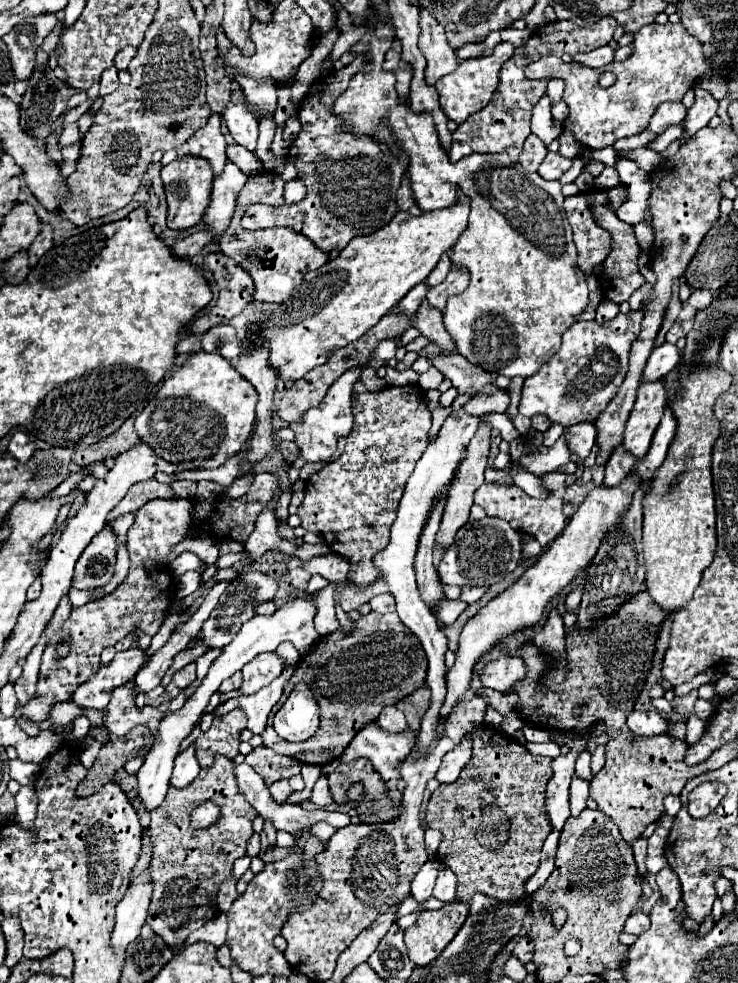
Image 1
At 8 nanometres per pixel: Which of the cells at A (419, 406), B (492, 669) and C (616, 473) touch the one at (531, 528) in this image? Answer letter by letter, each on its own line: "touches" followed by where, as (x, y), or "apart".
A: apart
B: apart
C: apart

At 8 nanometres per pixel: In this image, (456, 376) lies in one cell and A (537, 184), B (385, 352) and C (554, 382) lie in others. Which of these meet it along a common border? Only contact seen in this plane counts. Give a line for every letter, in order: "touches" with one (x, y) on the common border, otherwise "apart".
A: touches (474, 363)
B: apart
C: apart

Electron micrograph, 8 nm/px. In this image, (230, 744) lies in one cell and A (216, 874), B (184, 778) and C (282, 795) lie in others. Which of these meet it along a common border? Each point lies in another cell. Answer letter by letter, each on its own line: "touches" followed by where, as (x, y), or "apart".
A: touches (215, 758)
B: touches (196, 757)
C: apart

